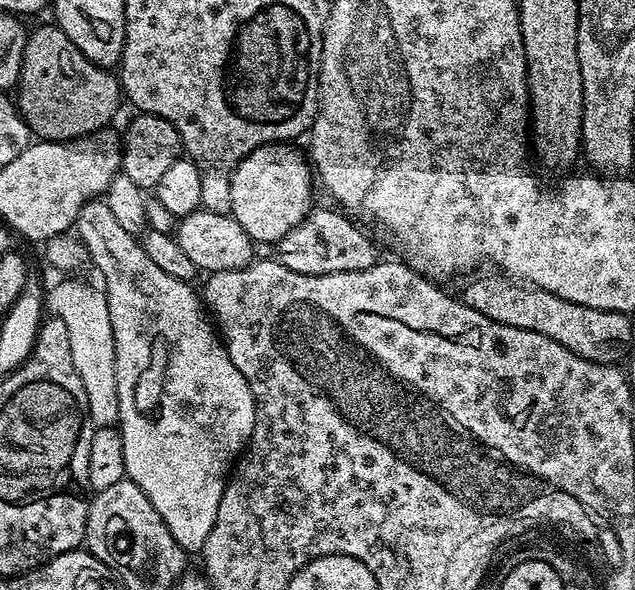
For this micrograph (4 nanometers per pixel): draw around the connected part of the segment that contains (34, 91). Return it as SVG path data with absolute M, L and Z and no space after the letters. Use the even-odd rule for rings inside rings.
M54 23L43 24L34 33L28 35L23 65L17 85L17 107L23 115L27 127L39 140L70 142L80 138L99 134L103 127L115 116L121 101L121 85L108 69L99 68Z

